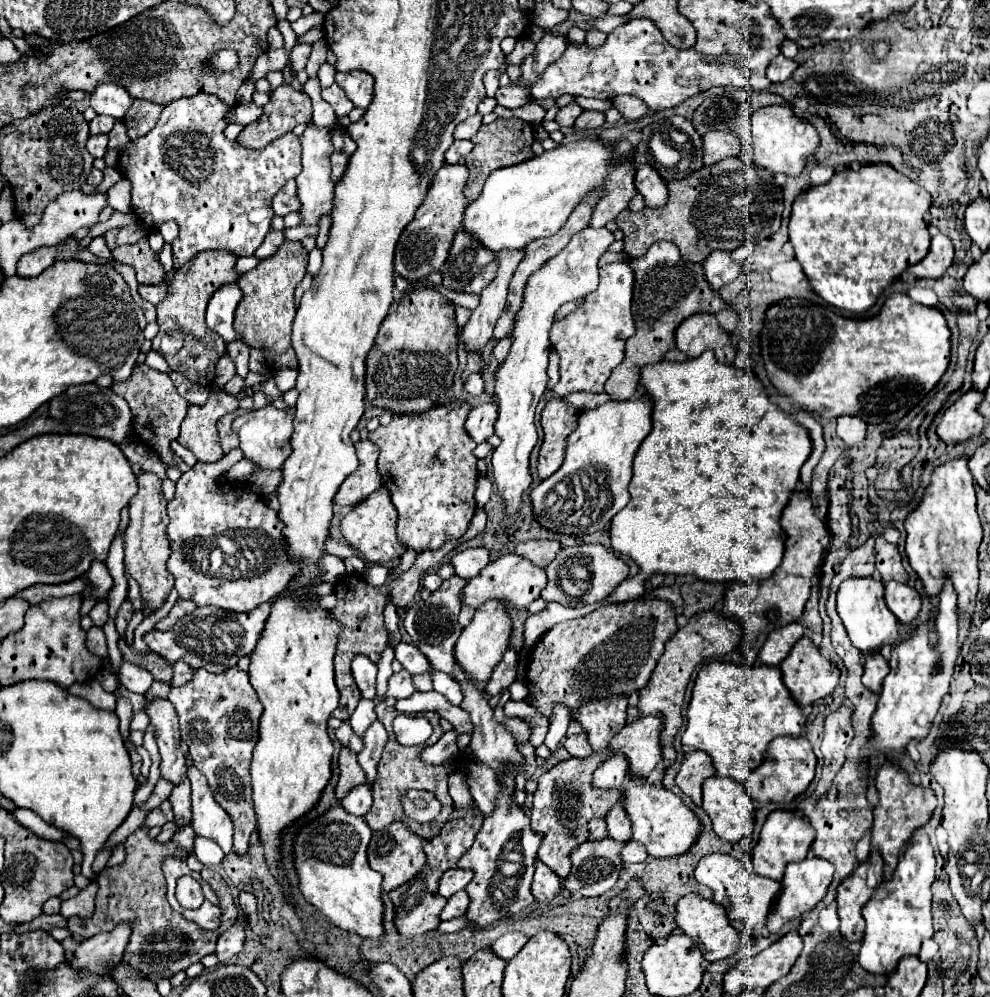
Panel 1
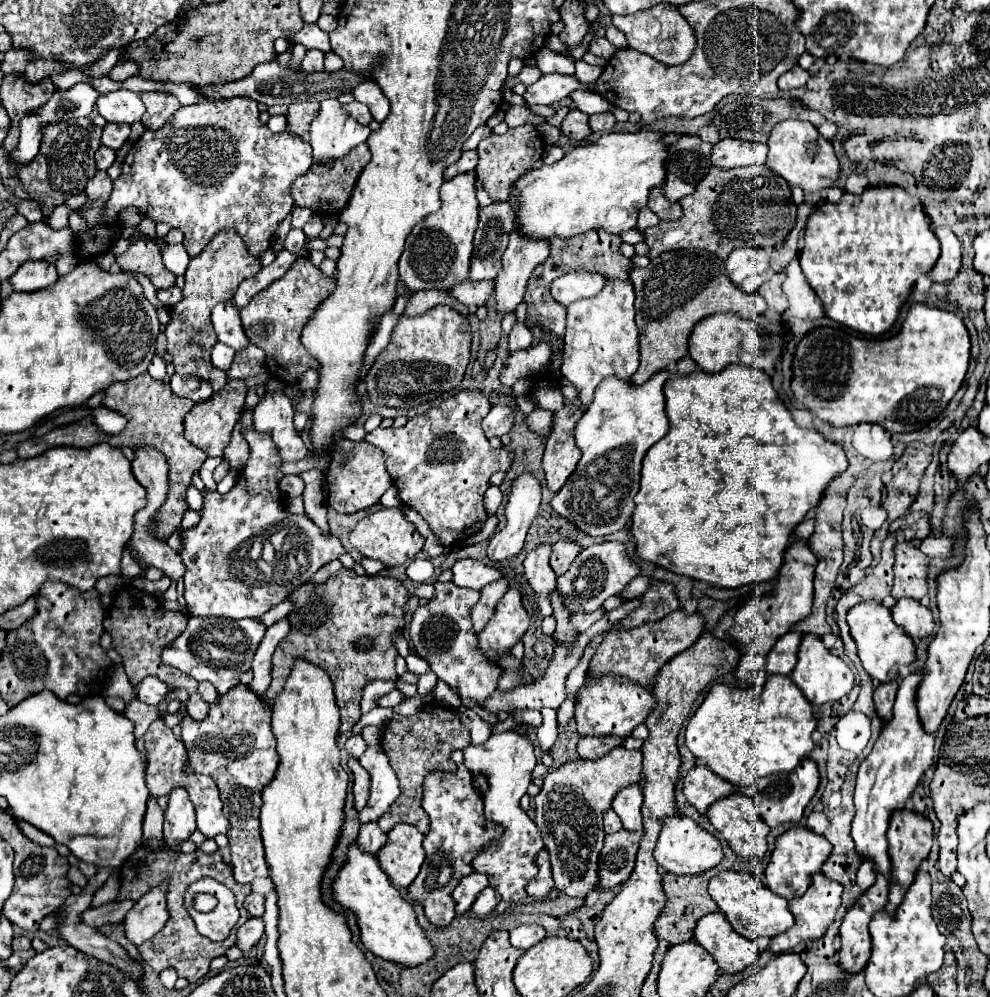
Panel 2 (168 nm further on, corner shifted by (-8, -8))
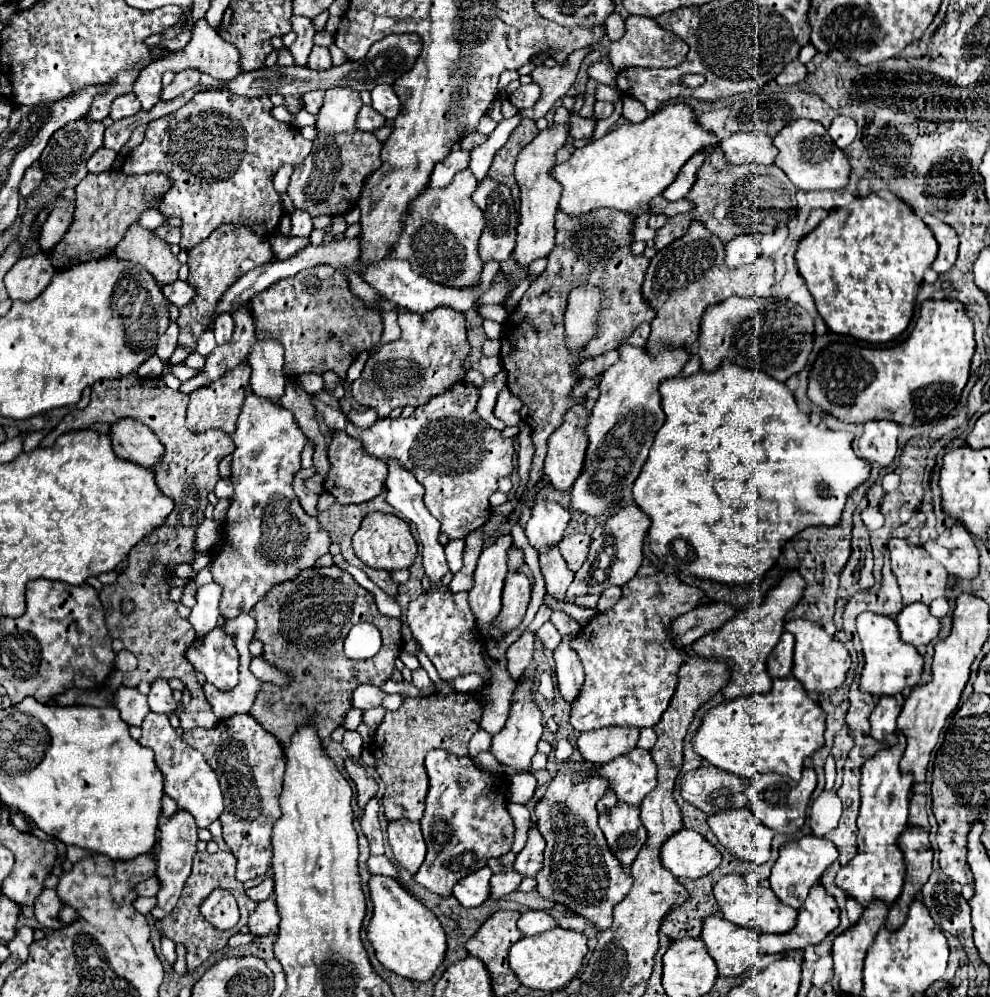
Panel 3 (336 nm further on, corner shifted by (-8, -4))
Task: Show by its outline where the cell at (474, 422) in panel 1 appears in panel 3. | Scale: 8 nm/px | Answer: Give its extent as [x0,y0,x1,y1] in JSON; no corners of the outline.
[494,388,520,426]

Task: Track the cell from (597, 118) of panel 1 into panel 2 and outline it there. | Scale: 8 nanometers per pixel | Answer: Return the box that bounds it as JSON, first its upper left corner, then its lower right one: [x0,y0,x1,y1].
[590,112,616,132]

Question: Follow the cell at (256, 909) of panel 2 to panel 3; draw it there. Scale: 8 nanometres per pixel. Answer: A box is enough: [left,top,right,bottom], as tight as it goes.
[246,874,274,902]

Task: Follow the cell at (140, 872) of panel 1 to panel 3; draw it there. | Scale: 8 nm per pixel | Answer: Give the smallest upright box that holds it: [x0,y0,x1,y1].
[156,852,256,970]

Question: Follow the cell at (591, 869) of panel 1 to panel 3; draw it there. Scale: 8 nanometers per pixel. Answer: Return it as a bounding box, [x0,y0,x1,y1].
[600,802,646,868]

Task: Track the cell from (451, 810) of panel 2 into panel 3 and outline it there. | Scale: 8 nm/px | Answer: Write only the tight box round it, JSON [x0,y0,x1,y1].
[414,750,514,896]

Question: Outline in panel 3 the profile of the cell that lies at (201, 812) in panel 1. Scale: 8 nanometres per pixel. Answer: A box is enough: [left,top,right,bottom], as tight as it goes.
[138,712,224,828]

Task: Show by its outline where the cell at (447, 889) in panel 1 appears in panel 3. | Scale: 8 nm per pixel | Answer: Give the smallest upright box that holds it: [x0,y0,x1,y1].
[454,866,492,908]

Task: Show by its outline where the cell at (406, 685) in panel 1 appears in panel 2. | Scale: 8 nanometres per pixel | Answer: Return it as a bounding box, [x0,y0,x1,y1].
[378,688,406,708]

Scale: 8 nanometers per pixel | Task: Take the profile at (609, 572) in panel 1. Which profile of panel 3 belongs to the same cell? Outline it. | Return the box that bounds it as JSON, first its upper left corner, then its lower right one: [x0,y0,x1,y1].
[568,504,650,600]

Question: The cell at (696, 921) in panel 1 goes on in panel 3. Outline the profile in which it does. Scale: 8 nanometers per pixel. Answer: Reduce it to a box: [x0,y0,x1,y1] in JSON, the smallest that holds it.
[700,916,762,978]

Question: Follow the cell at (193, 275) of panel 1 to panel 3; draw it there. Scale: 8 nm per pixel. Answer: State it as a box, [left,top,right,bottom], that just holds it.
[178,224,274,334]

